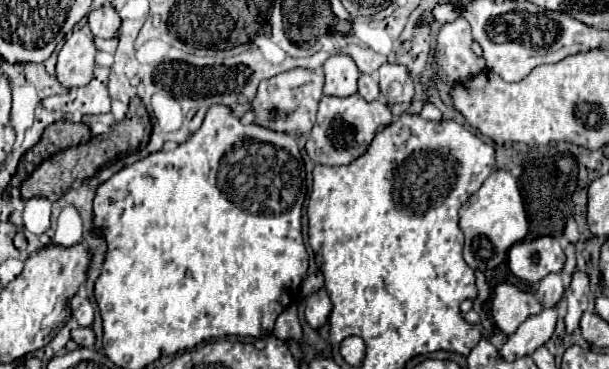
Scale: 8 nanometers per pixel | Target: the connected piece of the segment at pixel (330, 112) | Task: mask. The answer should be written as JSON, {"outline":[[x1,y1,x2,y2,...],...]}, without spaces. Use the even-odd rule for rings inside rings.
{"outline":[[359,93,349,97,329,97,319,101,317,121,307,137,307,155,321,165,349,165,359,159,371,145,373,137,395,121,391,109,383,101,365,101]]}

